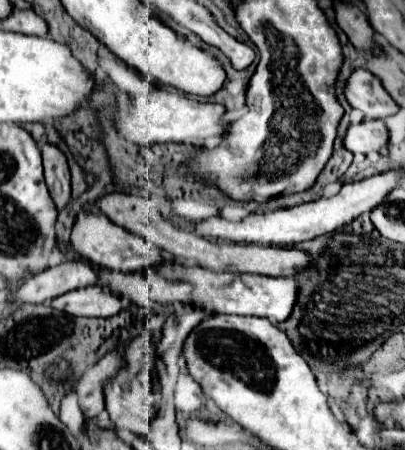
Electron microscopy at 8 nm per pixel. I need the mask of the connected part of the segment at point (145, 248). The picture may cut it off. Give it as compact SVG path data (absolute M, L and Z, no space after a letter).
M80 211L76 215L76 221L72 225L72 235L70 235L72 249L88 263L116 269L116 271L142 271L148 267L156 267L170 259L166 253L160 249L152 247L148 241L142 237L136 237L134 233L126 231L124 227L112 223L106 215L96 215L92 211Z

